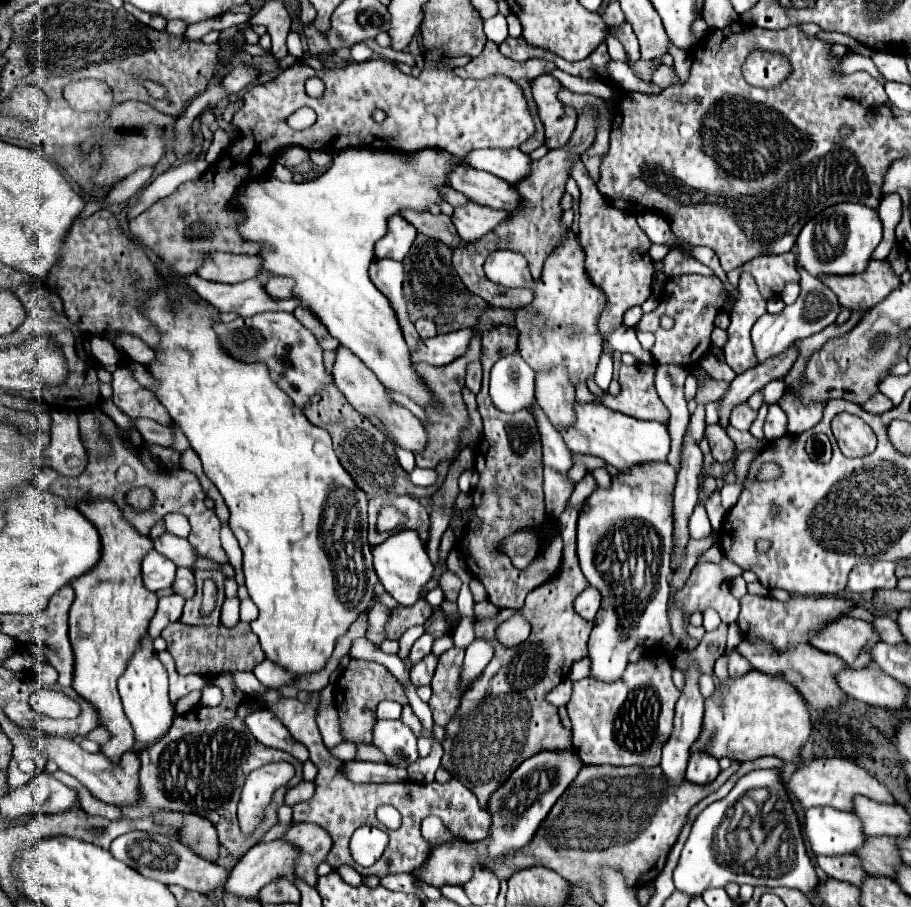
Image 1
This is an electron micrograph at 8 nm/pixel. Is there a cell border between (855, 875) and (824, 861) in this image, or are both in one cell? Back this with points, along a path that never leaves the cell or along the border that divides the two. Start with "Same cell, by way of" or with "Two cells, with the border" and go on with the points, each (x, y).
Same cell, by way of (844, 872)

